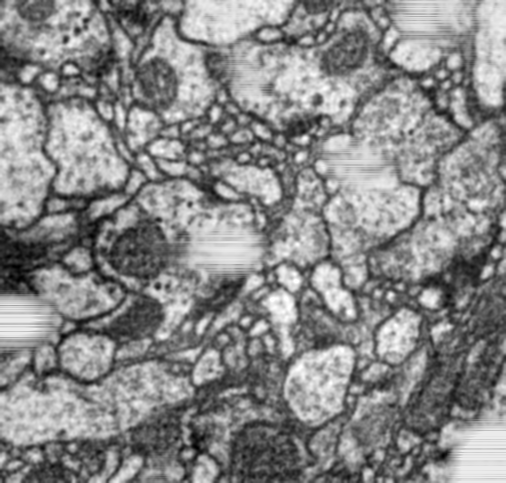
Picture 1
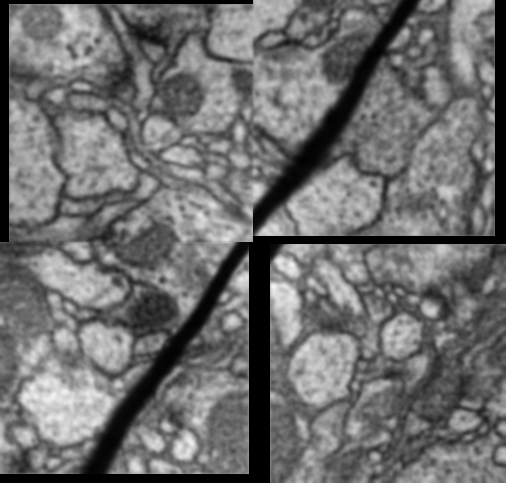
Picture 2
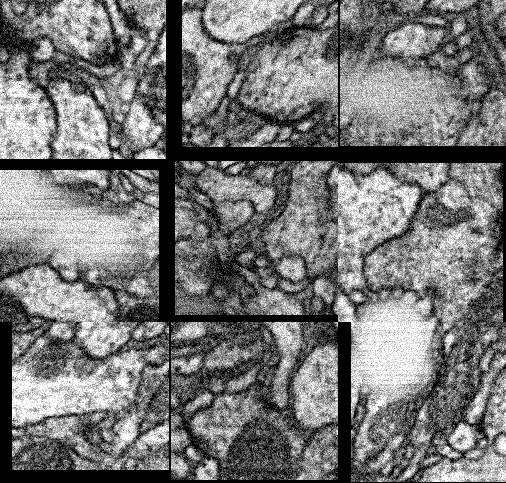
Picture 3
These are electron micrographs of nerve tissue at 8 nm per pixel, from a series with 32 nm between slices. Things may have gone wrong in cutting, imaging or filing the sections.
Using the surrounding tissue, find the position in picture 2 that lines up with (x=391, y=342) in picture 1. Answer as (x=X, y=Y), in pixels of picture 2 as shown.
(x=395, y=340)

